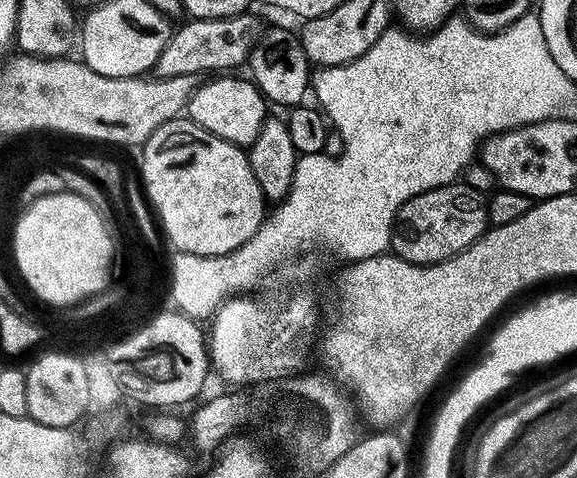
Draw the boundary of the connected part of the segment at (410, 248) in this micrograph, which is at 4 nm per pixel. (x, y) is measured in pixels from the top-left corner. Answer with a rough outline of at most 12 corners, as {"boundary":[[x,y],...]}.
{"boundary":[[456,181],[405,201],[389,247],[440,263],[488,227],[485,195]]}

